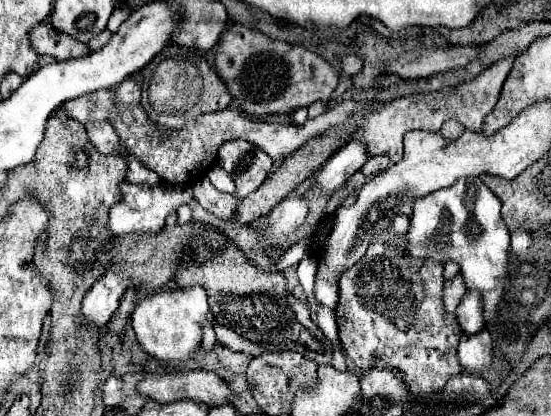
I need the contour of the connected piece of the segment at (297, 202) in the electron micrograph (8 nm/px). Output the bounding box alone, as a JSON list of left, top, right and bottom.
[263,194,309,248]

